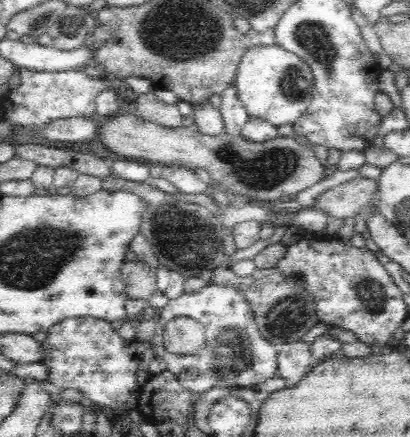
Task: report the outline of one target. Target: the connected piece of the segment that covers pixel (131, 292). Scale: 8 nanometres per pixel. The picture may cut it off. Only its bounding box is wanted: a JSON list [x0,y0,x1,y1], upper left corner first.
[121,262,157,300]

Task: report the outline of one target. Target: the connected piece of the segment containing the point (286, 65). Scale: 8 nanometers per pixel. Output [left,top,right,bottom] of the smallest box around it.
[234,43,315,142]

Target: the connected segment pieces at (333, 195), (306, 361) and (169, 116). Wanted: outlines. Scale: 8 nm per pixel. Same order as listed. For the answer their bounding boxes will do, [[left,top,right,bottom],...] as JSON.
[[312,176,378,218],[277,342,312,382],[136,91,183,128]]

